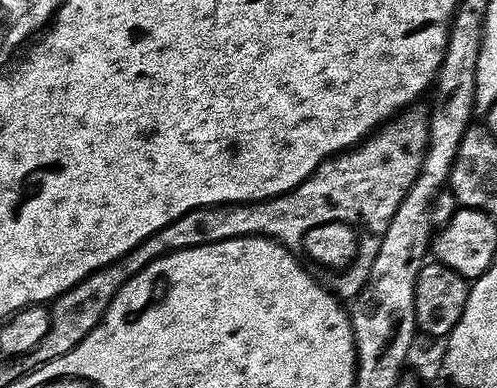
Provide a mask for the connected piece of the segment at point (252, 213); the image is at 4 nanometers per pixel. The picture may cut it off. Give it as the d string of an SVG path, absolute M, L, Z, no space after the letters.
M417 109L402 110L378 126L352 150L342 150L340 154L321 162L319 168L315 168L315 172L311 172L311 176L294 190L262 202L230 202L227 206L195 208L179 216L179 220L159 228L159 232L147 236L147 240L131 248L131 252L119 256L119 260L91 272L79 280L79 284L67 288L67 292L53 299L49 306L51 324L47 328L47 336L43 336L40 344L27 355L28 361L33 361L32 365L38 367L71 352L75 344L82 342L101 323L111 300L115 300L119 288L123 288L131 276L147 268L147 264L183 248L199 248L203 244L215 244L219 240L232 238L258 237L271 238L280 246L297 252L302 249L304 234L309 229L329 221L339 221L360 231L355 267L361 276L368 275L369 264L381 243L382 230L391 224L395 208L403 204L403 196L407 196L411 184L419 176L421 161L429 143L428 113Z

